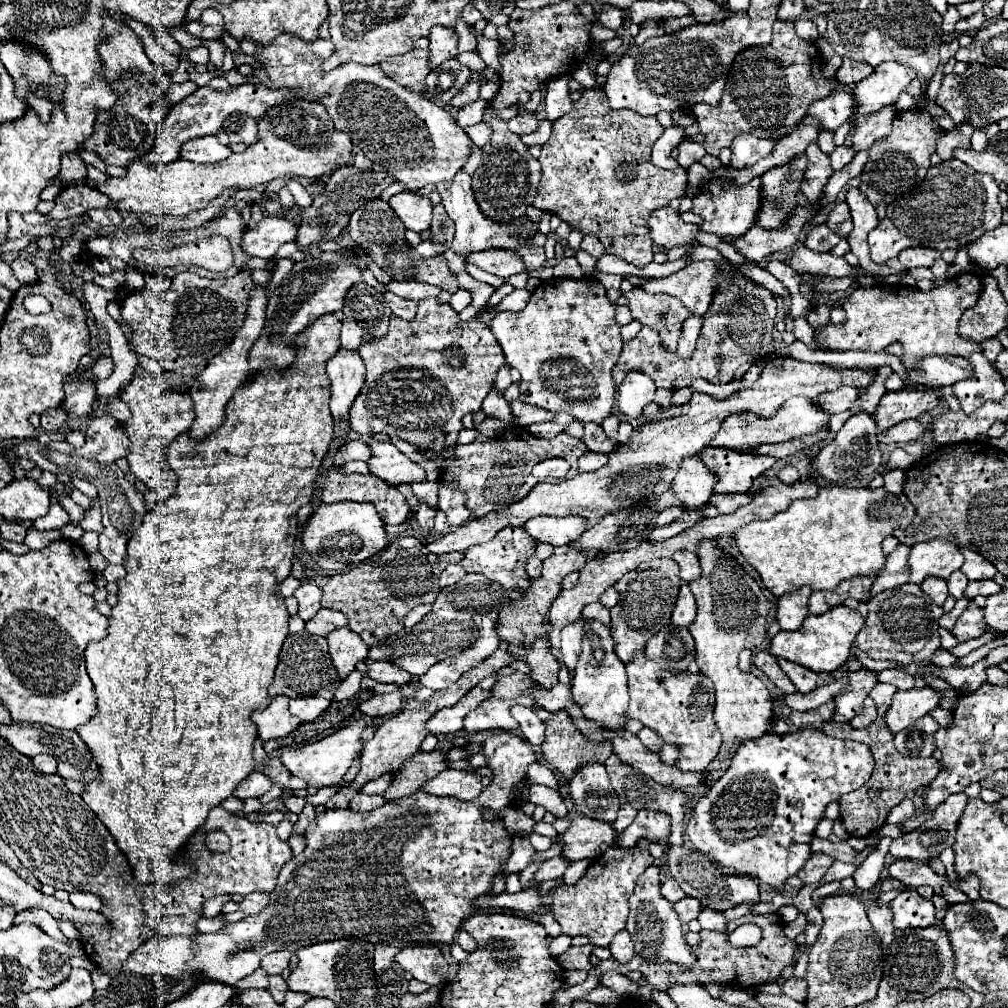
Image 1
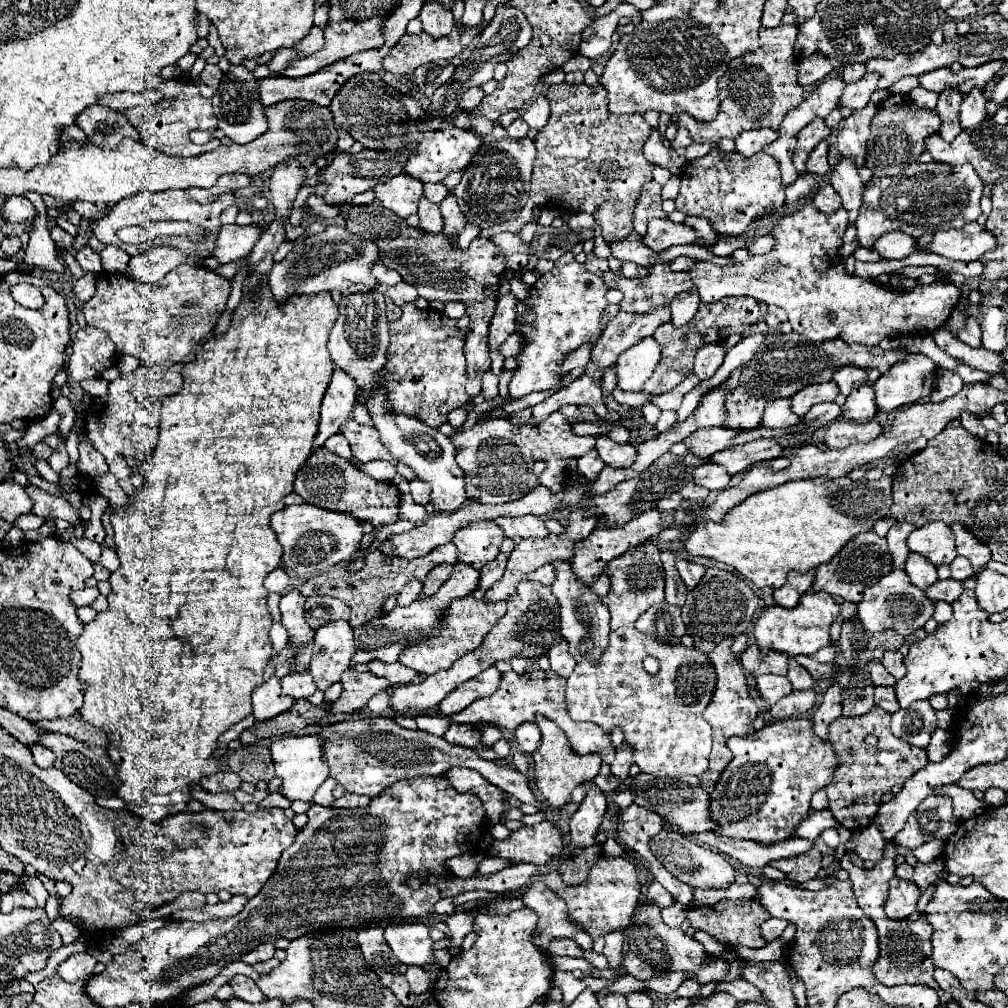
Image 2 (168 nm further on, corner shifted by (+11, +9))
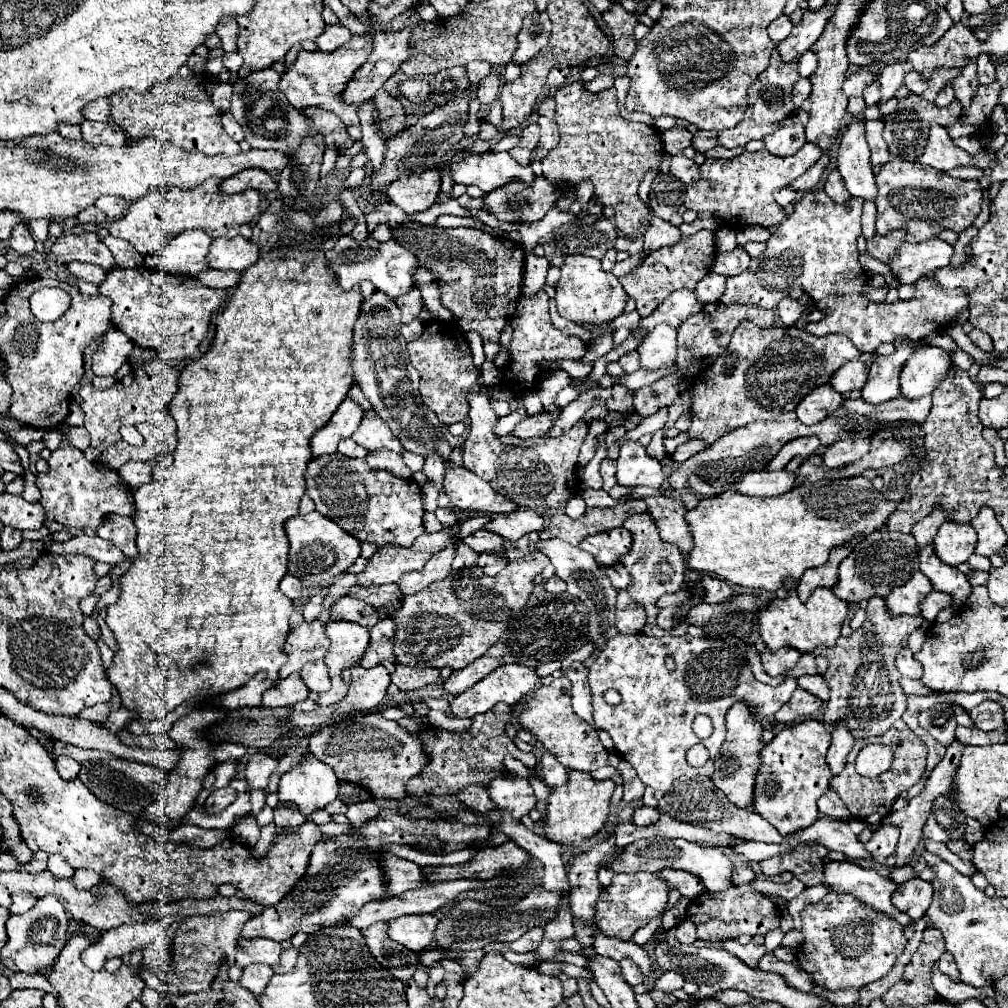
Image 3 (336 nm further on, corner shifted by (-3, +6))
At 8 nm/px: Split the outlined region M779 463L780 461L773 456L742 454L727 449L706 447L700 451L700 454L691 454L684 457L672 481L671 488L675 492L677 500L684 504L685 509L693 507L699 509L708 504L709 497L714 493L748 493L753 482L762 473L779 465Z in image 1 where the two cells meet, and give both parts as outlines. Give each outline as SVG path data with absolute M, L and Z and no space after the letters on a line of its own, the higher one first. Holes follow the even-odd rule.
M708 447L700 451L699 458L702 458L709 470L718 474L714 493L719 494L748 493L762 473L780 463L773 456L742 454Z
M699 454L686 455L672 481L672 490L684 508L701 508L708 504L718 484L718 474L709 470Z

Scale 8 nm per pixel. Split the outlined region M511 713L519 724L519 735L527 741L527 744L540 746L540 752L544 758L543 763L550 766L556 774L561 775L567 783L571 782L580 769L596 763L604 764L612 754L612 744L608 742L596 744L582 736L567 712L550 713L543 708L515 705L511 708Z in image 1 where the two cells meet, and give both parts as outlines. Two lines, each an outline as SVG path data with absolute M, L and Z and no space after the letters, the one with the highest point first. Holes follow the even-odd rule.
M515 705L511 713L519 724L519 735L531 746L541 746L545 740L545 725L531 706Z
M534 708L534 710L545 725L545 740L540 746L540 752L544 758L543 763L550 766L556 774L561 775L565 782L571 782L580 769L586 768L587 765L604 764L612 754L612 744L608 742L596 744L582 736L567 712L550 713L543 708Z

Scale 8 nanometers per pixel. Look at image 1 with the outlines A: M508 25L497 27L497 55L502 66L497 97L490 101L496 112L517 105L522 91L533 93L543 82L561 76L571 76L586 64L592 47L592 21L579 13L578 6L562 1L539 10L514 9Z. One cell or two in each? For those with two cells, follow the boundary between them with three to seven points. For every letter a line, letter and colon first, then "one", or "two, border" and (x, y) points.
A: two, border (508, 25), (514, 33), (514, 43), (511, 49), (499, 58)

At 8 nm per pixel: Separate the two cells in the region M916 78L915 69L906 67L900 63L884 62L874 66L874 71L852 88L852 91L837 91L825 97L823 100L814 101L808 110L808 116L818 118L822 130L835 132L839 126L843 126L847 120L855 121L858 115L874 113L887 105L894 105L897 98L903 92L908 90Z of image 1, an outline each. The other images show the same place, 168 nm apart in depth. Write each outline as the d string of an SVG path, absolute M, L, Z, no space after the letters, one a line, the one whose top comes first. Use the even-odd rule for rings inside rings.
M884 62L874 66L873 73L852 88L857 102L852 123L858 115L874 113L882 107L894 105L915 78L915 69L900 63Z
M837 91L823 100L814 101L808 110L808 116L818 118L822 130L835 132L847 120L852 120L857 102L852 91Z

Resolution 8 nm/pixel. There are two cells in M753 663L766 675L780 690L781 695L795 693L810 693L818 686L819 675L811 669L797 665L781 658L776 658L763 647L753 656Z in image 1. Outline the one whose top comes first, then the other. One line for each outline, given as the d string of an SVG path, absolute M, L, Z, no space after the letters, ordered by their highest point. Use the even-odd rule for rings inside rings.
M767 646L763 647L762 651L759 651L757 655L753 656L753 663L760 671L766 675L775 686L780 690L781 695L791 694L797 691L795 685L787 674L781 669L778 663L778 658L774 657L771 652L768 651Z
M778 658L778 663L799 693L810 693L810 691L817 688L820 678L818 673L812 672L811 669L803 667L803 665L797 665L781 658Z

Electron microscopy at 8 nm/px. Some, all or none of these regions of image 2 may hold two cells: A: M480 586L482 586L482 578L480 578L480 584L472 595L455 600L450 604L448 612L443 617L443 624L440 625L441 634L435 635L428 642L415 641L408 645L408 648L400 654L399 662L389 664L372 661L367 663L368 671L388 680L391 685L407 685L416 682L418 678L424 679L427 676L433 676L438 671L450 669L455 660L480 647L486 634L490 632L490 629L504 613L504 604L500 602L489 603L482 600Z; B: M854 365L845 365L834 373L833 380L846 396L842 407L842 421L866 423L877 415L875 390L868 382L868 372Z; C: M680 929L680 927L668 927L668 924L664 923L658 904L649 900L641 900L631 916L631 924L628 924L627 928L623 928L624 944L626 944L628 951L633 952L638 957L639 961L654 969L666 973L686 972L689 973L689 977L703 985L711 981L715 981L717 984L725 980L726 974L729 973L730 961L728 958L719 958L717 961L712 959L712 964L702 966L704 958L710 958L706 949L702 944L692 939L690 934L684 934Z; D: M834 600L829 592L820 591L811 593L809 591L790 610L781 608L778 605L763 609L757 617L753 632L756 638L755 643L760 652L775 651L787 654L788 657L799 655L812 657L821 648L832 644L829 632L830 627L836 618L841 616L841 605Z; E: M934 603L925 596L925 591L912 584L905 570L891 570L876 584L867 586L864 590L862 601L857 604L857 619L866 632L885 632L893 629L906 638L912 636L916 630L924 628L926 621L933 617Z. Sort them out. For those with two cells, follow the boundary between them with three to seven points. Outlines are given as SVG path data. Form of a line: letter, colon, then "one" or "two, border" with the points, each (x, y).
A: two, border (399, 662), (411, 667), (418, 677)
B: two, border (869, 384), (857, 382), (850, 389), (846, 397)
C: one
D: one
E: one

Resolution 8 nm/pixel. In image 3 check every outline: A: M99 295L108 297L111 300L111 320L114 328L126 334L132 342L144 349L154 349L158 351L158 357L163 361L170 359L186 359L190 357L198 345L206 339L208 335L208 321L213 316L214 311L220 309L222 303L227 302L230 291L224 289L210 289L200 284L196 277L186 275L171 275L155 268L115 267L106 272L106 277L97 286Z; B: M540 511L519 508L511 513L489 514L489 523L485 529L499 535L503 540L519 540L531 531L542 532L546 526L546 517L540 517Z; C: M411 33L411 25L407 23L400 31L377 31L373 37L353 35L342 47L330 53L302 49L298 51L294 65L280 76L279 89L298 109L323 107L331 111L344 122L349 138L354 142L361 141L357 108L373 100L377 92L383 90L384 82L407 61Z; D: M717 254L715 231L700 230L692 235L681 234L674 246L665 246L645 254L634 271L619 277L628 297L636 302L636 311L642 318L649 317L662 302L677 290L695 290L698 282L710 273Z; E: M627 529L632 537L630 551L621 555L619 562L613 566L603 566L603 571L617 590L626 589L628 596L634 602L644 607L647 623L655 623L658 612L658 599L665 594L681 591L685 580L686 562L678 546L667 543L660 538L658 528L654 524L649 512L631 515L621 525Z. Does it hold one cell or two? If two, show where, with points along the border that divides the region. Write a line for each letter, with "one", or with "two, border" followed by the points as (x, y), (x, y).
A: one
B: one
C: two, border (372, 37), (369, 57), (354, 72), (340, 95), (343, 101), (351, 103), (356, 108)
D: one
E: two, border (620, 561), (630, 575), (630, 580), (625, 586), (626, 588)

